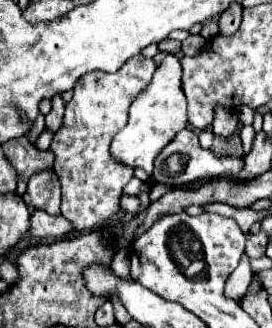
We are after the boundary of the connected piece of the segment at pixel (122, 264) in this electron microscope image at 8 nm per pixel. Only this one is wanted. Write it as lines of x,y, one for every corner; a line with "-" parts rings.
119,251
115,253
113,261
111,261
111,269
115,269
115,275
119,277
129,277
129,253
127,251

